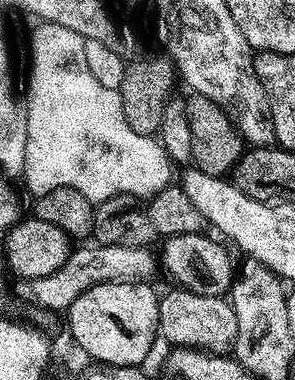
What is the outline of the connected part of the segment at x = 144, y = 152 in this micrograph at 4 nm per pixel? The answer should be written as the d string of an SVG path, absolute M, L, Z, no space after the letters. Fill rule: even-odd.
M36 25L33 41L29 44L29 96L25 100L27 114L27 154L23 183L29 187L30 197L36 198L56 188L79 190L83 198L99 205L114 198L150 198L171 184L171 161L153 136L135 134L124 120L123 102L118 90L107 90L87 70L85 41L67 26ZM61 148L74 148L77 152L97 151L101 155L101 168L61 168Z

